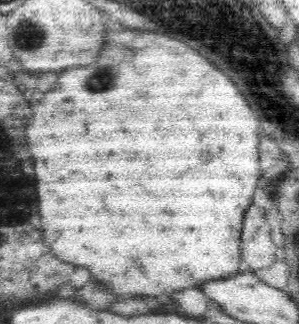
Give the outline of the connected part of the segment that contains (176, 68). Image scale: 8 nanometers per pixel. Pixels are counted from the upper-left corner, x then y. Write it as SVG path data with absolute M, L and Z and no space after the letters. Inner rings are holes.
M106 30L106 44L100 50L96 64L72 66L70 70L60 72L54 88L48 94L44 94L44 98L38 102L38 108L33 108L33 112L38 114L33 114L32 122L26 126L26 136L30 142L32 158L36 162L38 206L42 216L43 240L48 242L51 252L60 260L74 266L90 268L92 276L104 282L116 294L140 294L140 296L172 294L184 288L198 286L206 280L216 280L220 276L228 277L240 272L240 228L244 214L252 204L252 196L260 178L259 144L262 135L258 132L260 126L258 116L252 112L248 101L240 94L236 84L226 74L222 74L208 58L204 58L197 50L188 48L186 44L162 34L156 34L156 46L154 46L154 34L150 32ZM104 64L114 64L114 74L112 72L108 74L108 68L104 68ZM74 180L80 180L80 196L66 196L68 192L64 188L72 186Z

